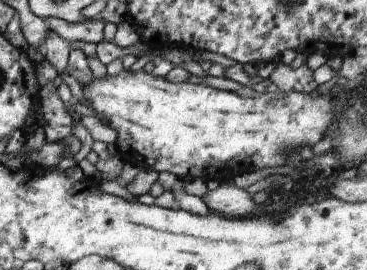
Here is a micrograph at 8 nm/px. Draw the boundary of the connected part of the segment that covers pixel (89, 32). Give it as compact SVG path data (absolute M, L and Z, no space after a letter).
M101 16L85 19L81 22L67 22L57 17L45 18L45 22L49 22L49 30L57 32L57 34L69 41L83 42L101 42L104 40L104 28L107 22Z

